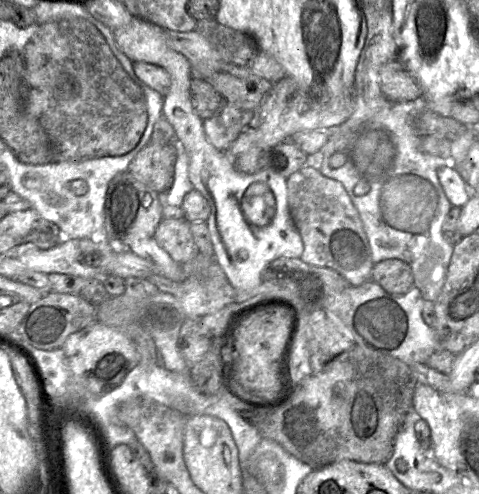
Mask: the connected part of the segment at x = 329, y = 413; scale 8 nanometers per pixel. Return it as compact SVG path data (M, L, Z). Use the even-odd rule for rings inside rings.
M356 345L345 359L335 363L332 367L324 372L312 374L310 377L303 380L298 385L297 389L293 391L293 394L286 403L271 410L259 409L259 413L257 413L256 409L257 415L246 420L258 428L258 431L263 438L273 440L294 457L309 465L312 469L323 469L328 465L342 460L385 465L393 454L396 436L401 430L409 411L413 408L413 394L417 384L416 381L417 379L414 378L410 366L398 358L384 354L376 349Z

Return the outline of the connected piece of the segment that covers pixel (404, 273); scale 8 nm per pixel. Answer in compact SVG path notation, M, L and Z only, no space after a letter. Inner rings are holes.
M395 258L374 264L372 280L394 295L405 294L414 287L414 278L410 266Z

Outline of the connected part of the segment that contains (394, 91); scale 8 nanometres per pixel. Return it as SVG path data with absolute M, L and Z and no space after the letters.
M398 59L385 63L379 71L382 93L393 101L415 101L422 97L417 80Z

